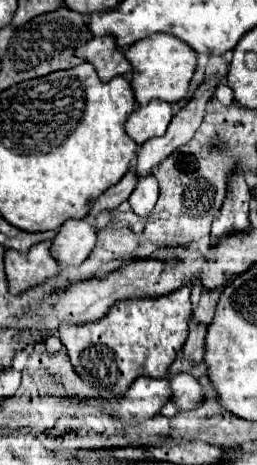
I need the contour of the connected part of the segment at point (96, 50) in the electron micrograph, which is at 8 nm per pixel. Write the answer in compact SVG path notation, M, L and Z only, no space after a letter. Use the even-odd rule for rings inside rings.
M112 36L92 38L82 48L76 48L74 56L94 64L94 68L98 70L98 76L100 76L102 82L108 82L114 76L122 76L122 74L130 74L132 72L130 62L118 50L118 46L112 40Z

